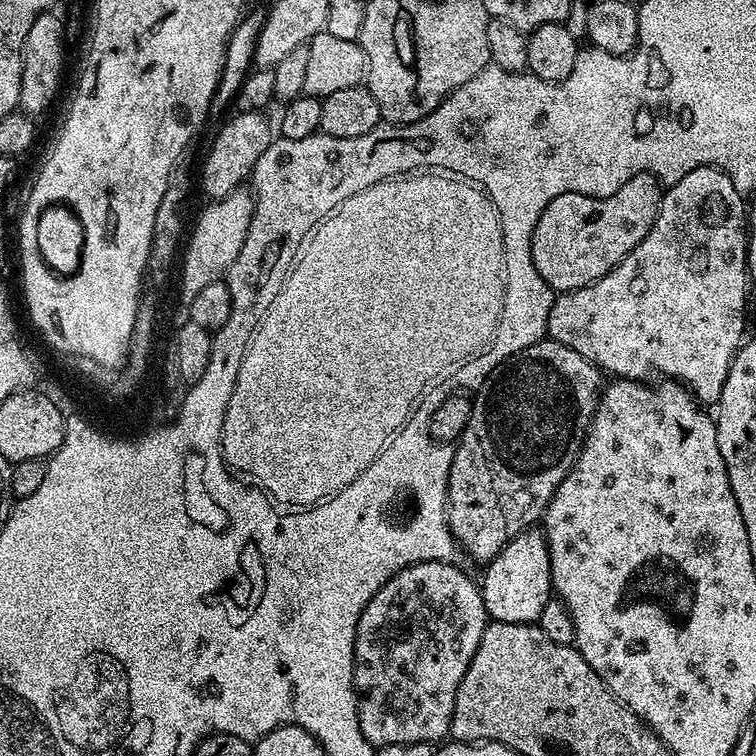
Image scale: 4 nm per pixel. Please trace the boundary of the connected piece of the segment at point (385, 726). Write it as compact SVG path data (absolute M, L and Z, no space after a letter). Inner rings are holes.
M439 560L403 568L370 598L370 602L366 602L366 610L362 610L358 618L354 642L358 722L362 734L373 746L414 742L435 745L451 733L458 686L474 658L474 650L478 650L478 642L482 642L484 628L490 623L480 584L456 566Z

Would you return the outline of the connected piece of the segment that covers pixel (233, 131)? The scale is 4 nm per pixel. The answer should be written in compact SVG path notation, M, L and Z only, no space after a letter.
M263 111L236 112L217 130L200 168L200 184L208 198L221 200L226 194L237 191L243 185L240 183L252 176L258 158L266 154L274 139L273 121L271 124L264 115Z

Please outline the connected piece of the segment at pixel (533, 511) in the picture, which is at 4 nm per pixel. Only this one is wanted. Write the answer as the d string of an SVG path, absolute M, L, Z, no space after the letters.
M545 338L534 342L534 346L526 346L526 350L514 354L509 360L498 365L484 379L484 383L475 389L476 401L472 404L472 413L469 414L468 421L464 424L464 433L461 434L460 441L455 441L448 475L448 525L452 531L452 537L456 539L457 545L463 551L465 548L474 559L481 560L481 562L493 560L515 536L529 531L535 525L532 523L535 520L537 523L543 517L544 509L548 507L554 490L558 490L562 478L566 478L566 474L575 466L576 455L580 453L580 447L584 444L584 436L592 425L592 416L596 413L596 404L602 395L600 376L602 377L601 369L586 358L582 358L578 350L570 350L570 346L562 346L562 342Z

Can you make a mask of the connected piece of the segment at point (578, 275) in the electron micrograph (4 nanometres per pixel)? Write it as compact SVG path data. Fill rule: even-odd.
M649 172L634 174L629 180L622 182L622 186L618 186L618 190L614 190L612 196L606 198L594 198L573 192L558 194L558 198L551 200L546 210L542 210L532 231L534 270L538 270L538 274L542 274L545 282L557 293L569 292L593 284L598 278L610 274L610 270L621 264L626 254L630 254L630 250L634 250L634 246L638 246L638 242L646 238L650 226L654 226L661 195L660 181Z

